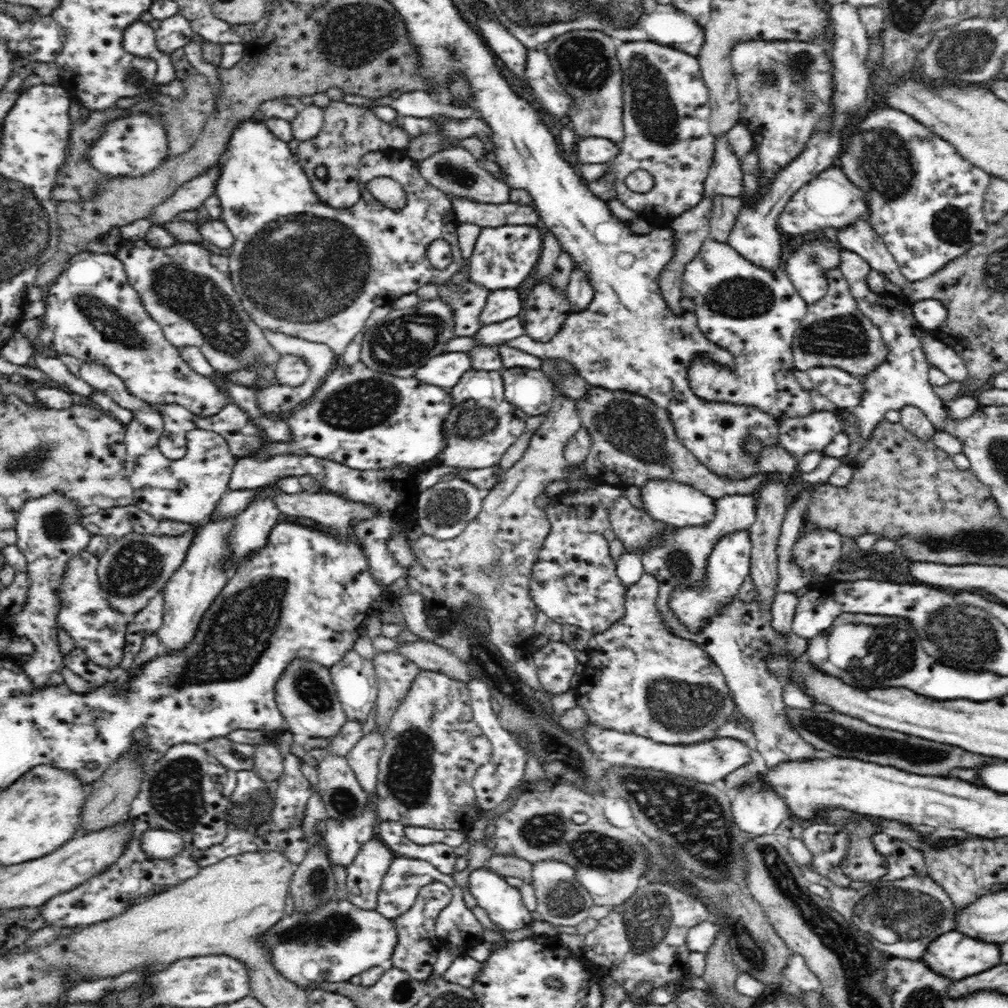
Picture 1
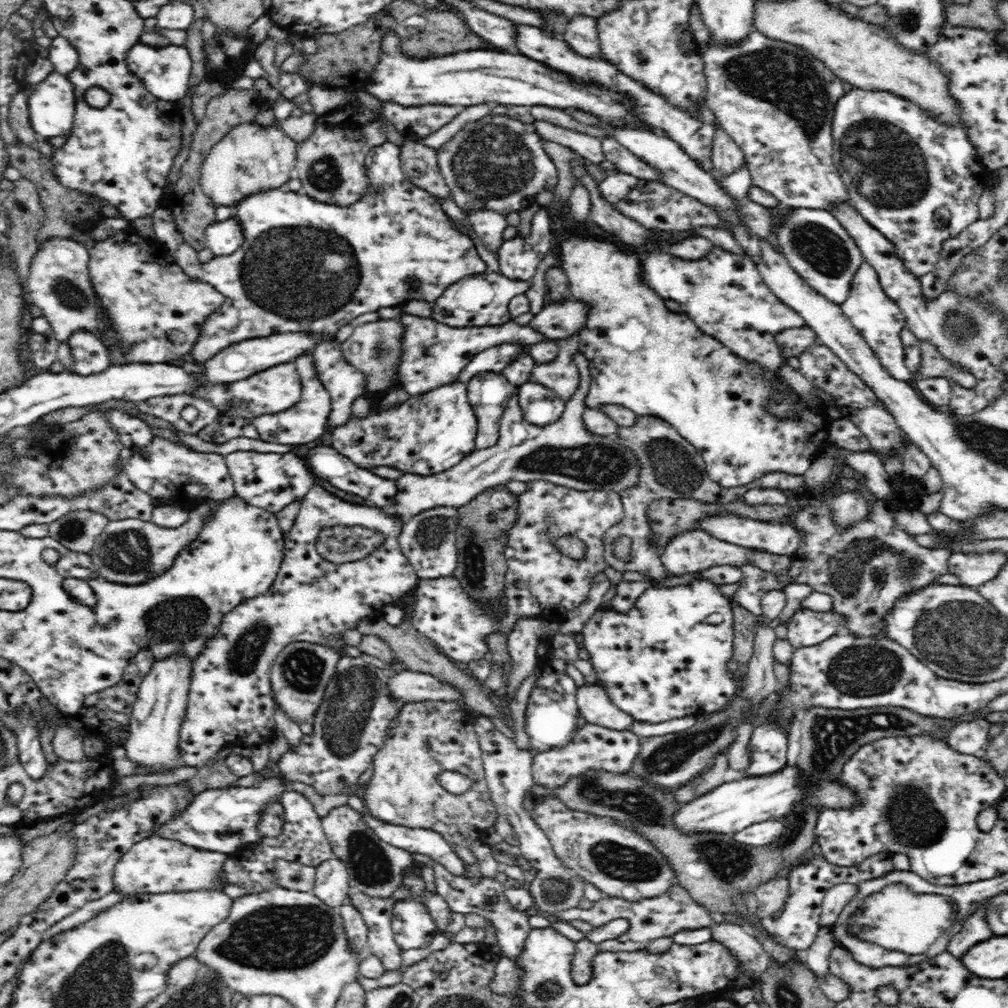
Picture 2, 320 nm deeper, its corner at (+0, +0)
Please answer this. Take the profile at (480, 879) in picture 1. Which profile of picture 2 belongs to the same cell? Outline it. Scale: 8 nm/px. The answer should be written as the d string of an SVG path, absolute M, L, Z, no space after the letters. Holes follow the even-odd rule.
M358 812L362 821L376 833L376 836L387 844L402 848L412 854L422 854L440 863L450 873L461 877L466 872L464 863L453 851L444 837L430 829L411 829L405 826L394 826L372 816L370 812Z

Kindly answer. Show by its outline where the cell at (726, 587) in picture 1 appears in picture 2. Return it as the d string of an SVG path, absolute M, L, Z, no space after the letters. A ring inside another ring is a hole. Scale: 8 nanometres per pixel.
M694 579L689 585L674 588L650 587L635 600L628 612L598 608L588 618L581 630L583 648L588 650L596 680L612 704L638 722L658 724L717 713L739 693L734 671L729 670L734 645L734 602L724 597L718 588L706 579Z

